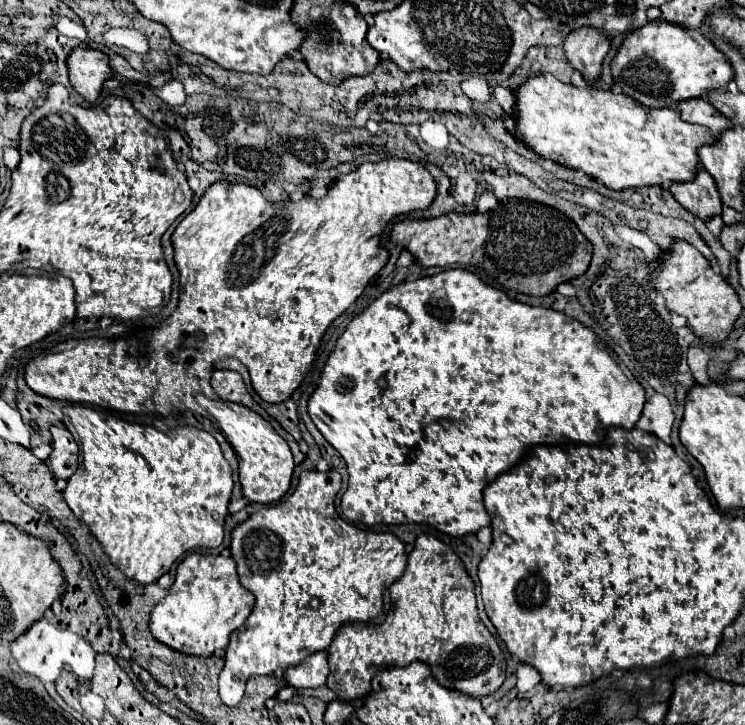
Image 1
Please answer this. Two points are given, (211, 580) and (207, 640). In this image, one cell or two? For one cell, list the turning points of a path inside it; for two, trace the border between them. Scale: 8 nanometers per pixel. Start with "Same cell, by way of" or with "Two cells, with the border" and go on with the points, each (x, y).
Same cell, by way of (201, 611)

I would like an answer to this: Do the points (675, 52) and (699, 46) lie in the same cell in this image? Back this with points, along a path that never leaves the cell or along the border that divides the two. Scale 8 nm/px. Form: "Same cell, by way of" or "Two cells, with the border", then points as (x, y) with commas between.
Same cell, by way of (688, 50)

